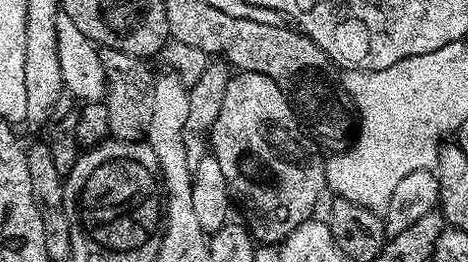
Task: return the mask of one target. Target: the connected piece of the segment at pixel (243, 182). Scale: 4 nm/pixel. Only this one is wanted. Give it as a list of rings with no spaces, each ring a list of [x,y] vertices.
[[[247,70],[231,73],[220,116],[216,116],[216,124],[210,129],[209,149],[219,161],[231,195],[236,196],[237,201],[239,198],[250,213],[248,229],[255,243],[280,244],[300,224],[311,221],[313,214],[310,213],[317,208],[322,190],[324,194],[327,189],[324,154],[318,151],[319,143],[300,121],[290,99],[268,76]]]

